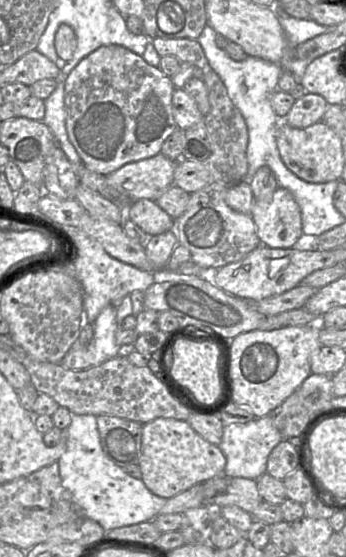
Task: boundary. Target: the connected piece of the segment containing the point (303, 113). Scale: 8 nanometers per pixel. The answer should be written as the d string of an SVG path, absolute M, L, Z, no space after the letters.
M307 93L295 100L289 113L281 120L294 128L306 128L322 120L327 106L321 95Z

